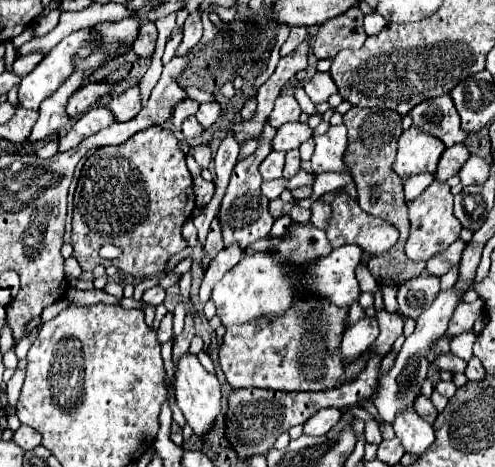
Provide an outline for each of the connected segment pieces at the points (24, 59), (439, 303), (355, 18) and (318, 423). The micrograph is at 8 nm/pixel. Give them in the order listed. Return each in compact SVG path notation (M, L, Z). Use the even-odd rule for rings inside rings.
M41 51L30 53L17 58L13 64L12 72L21 78L31 72L39 62L44 58L45 54Z
M453 288L447 292L439 292L439 296L435 298L435 304L431 304L431 308L427 308L427 312L423 312L423 316L417 318L417 328L411 336L405 338L405 344L397 352L393 366L379 376L377 392L373 394L375 396L375 408L377 408L377 418L375 418L377 424L379 424L379 420L383 420L383 424L393 424L395 416L399 412L407 410L415 402L415 398L421 394L421 386L425 382L427 368L429 368L429 352L445 336L451 314L457 308L457 304L459 304L459 296Z
M353 6L321 26L313 42L313 52L317 58L333 58L345 48L361 48L365 38L367 34L363 30L363 14L357 6Z
M323 408L303 424L303 432L309 436L325 436L339 420L341 420L339 408Z

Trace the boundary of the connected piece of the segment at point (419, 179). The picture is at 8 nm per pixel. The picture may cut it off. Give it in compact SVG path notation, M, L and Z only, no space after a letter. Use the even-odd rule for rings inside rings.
M411 176L411 180L405 180L405 204L415 200L431 182L433 176Z

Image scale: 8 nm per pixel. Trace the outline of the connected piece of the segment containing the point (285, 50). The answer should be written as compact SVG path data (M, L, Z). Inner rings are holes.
M292 27L289 38L281 46L280 56L283 57L293 52L293 50L303 42L305 35L307 35L305 27Z

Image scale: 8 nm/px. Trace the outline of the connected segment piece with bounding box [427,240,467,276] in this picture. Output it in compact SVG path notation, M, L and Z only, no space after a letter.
M457 240L443 256L437 256L435 260L427 262L427 272L429 272L429 274L435 274L435 276L447 274L447 272L449 272L453 266L457 266L457 262L461 260L461 254L463 254L465 246L467 246L467 242Z

